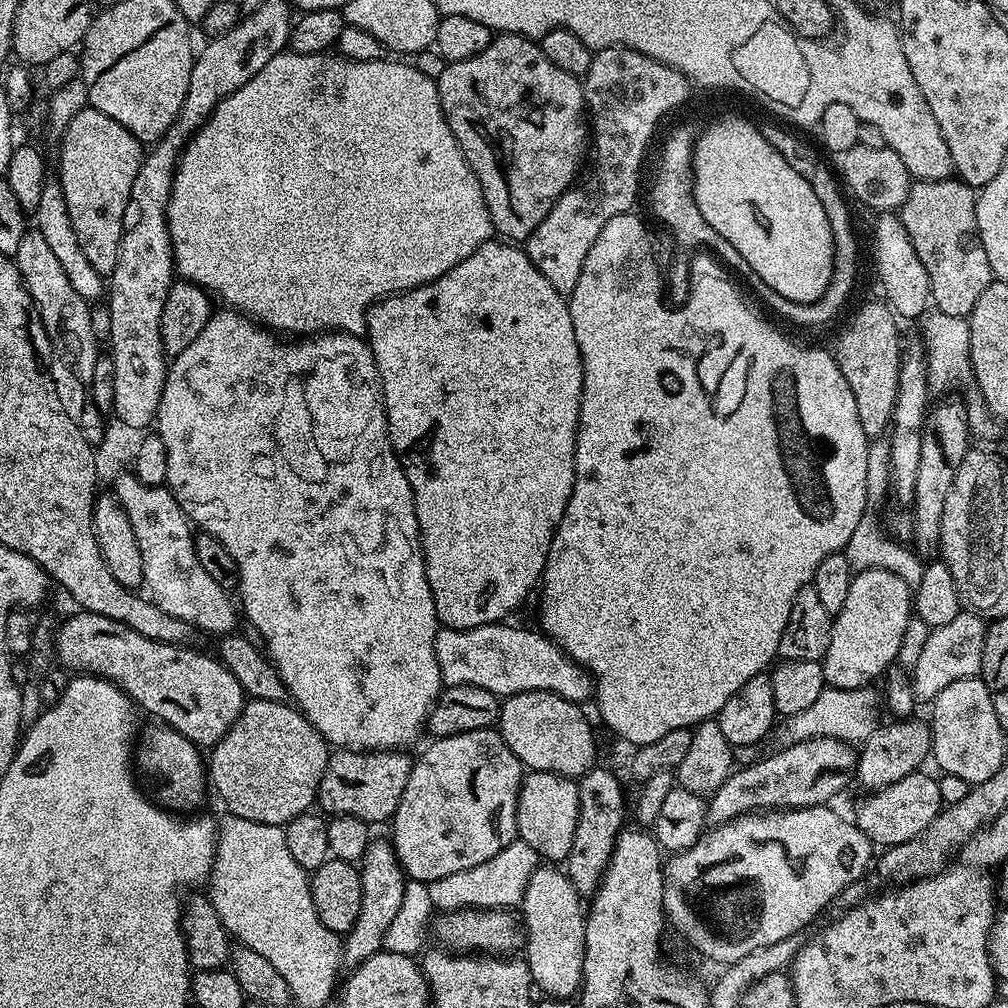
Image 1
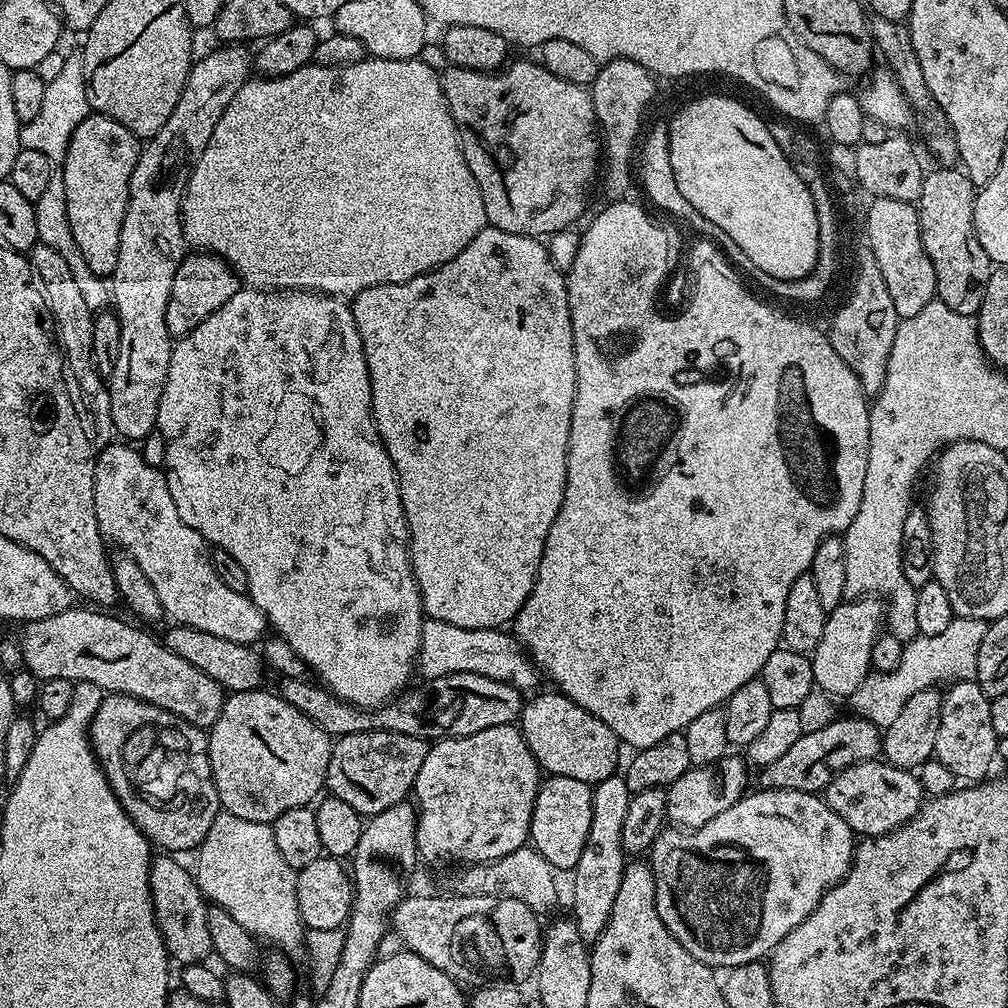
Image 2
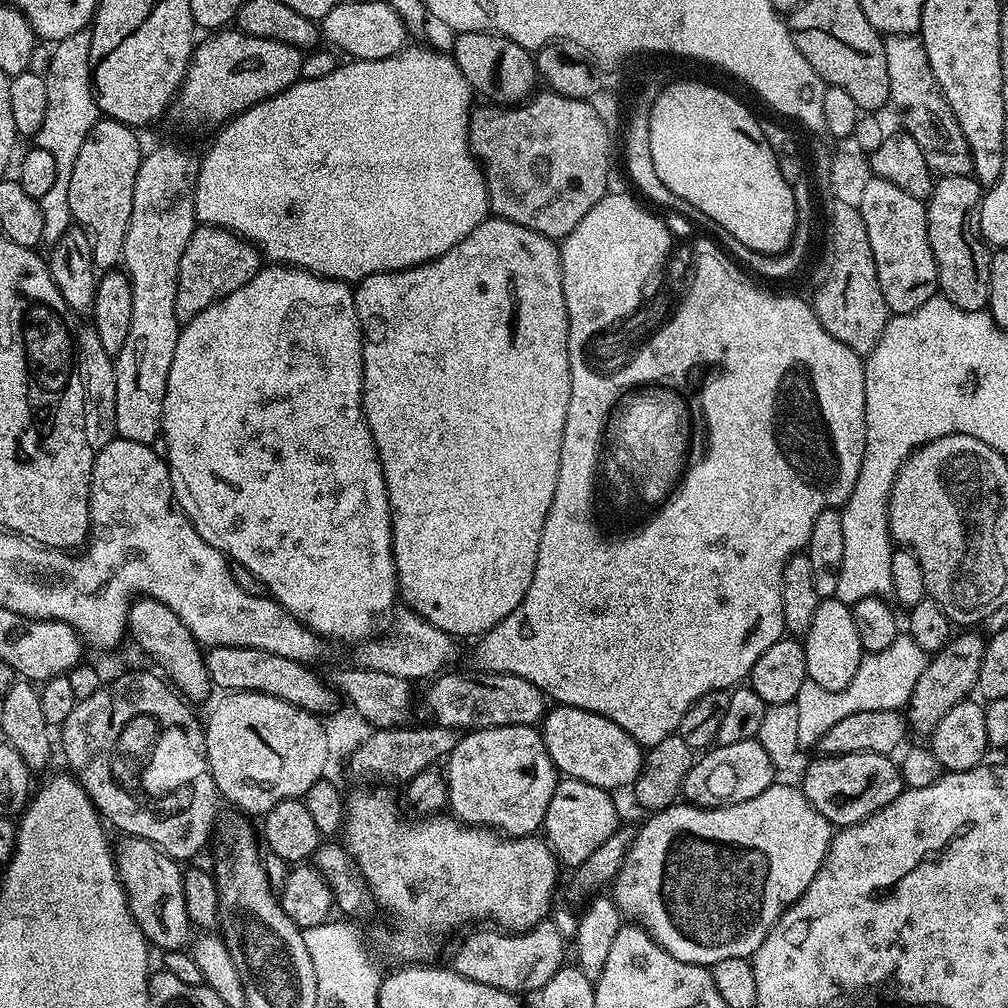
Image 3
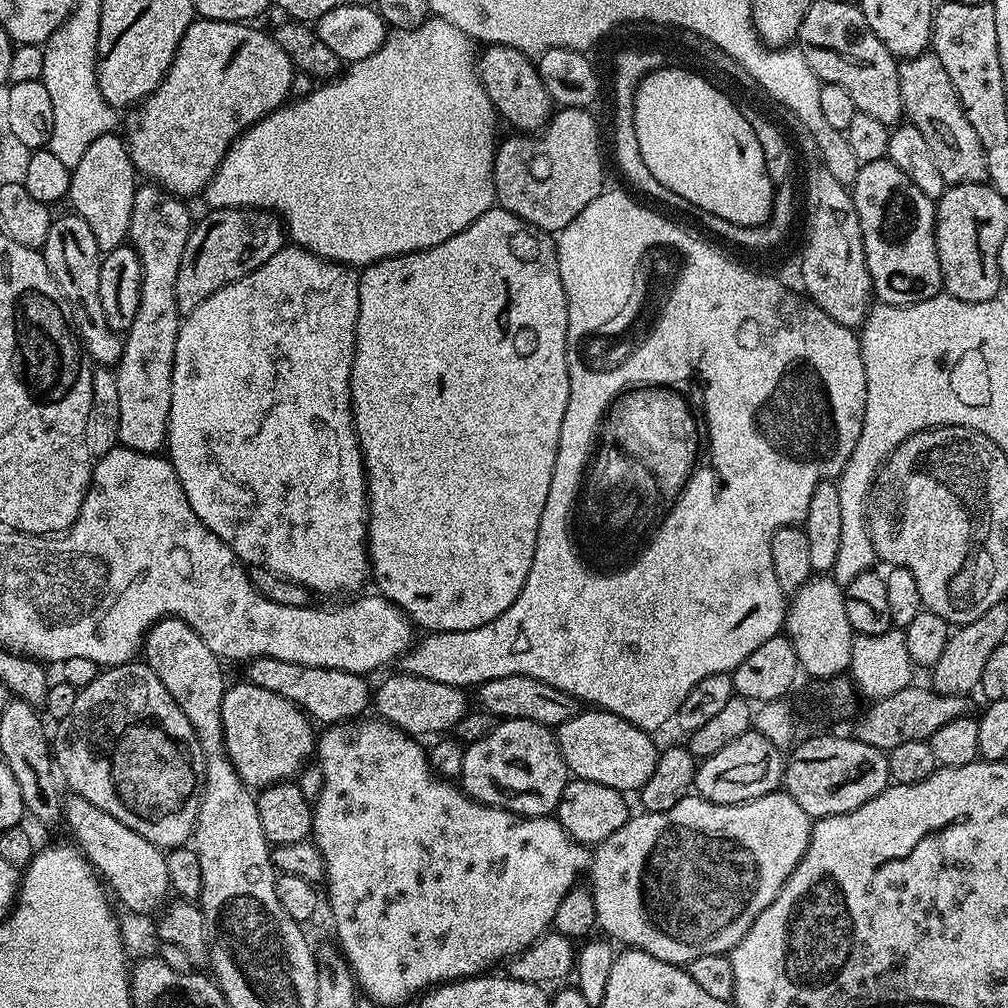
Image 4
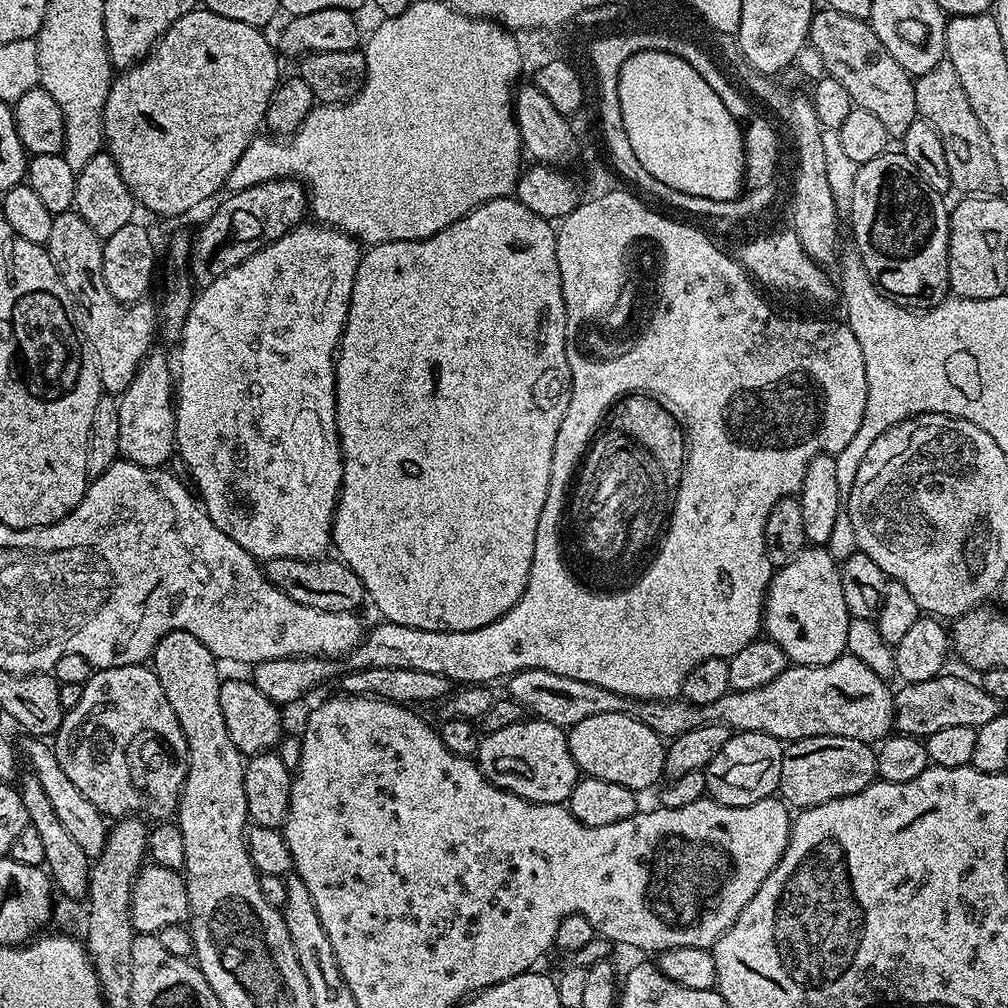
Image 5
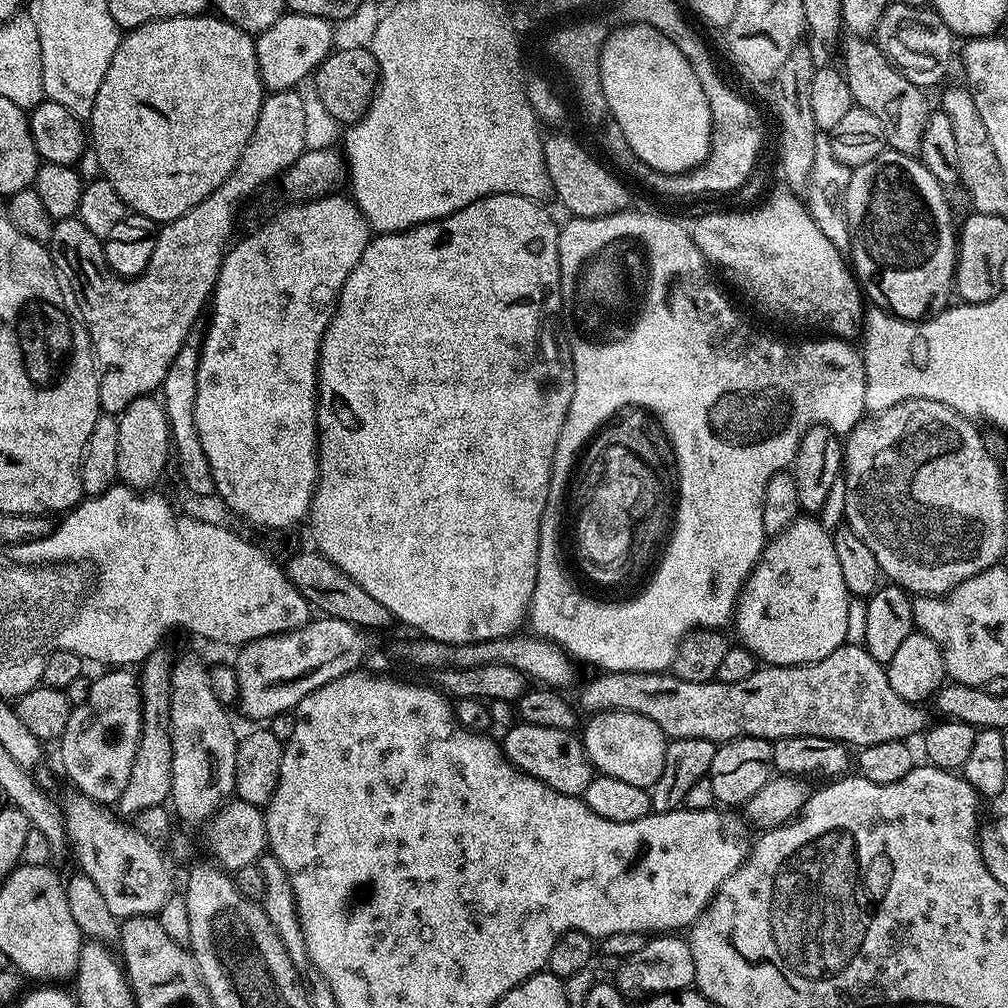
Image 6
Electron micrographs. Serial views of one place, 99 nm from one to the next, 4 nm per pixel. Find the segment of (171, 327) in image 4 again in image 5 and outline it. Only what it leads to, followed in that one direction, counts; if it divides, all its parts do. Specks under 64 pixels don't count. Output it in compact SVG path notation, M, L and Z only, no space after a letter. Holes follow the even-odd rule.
M159 350L144 357L128 389L119 393L118 446L123 459L143 468L164 468L176 452L174 368Z

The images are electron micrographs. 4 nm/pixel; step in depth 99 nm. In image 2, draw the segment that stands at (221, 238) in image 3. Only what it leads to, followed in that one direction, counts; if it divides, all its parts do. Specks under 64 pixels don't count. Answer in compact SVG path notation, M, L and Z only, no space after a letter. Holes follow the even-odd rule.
M196 250L185 255L184 260L178 266L178 274L174 274L174 286L170 286L170 302L166 306L166 330L174 338L190 334L204 319L214 314L214 310L226 306L226 302L230 302L230 298L238 294L240 287L242 287L242 281L236 269L216 253Z

